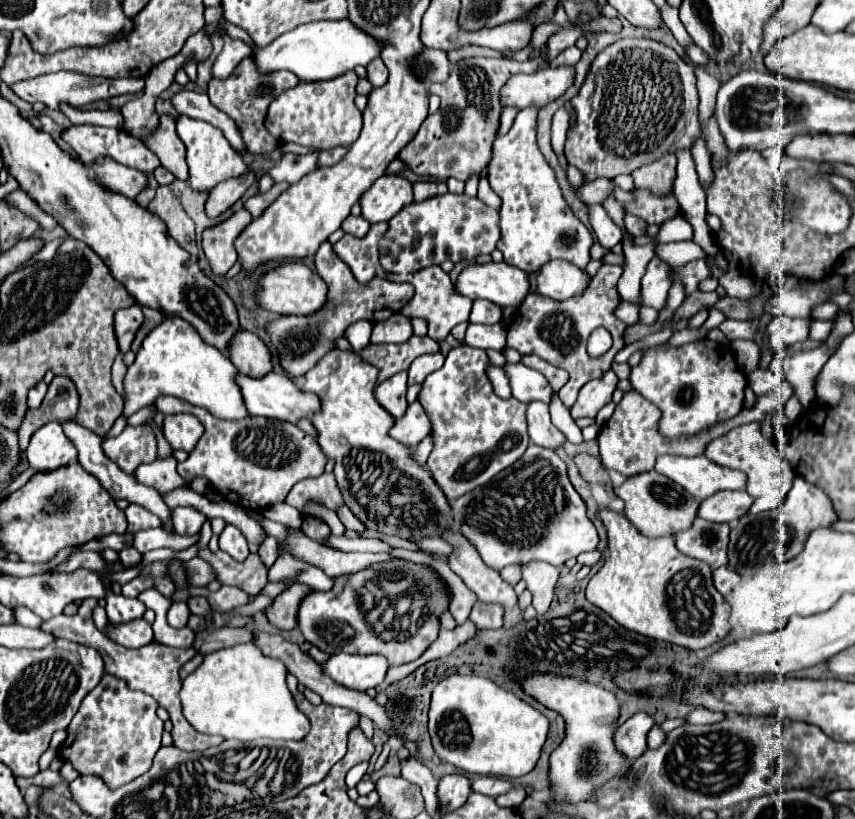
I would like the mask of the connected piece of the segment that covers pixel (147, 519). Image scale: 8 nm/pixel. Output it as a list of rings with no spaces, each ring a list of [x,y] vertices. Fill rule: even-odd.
[[[129,505],[125,509],[125,515],[127,515],[127,521],[129,521],[129,527],[127,527],[127,533],[137,533],[141,529],[151,529],[151,527],[161,527],[163,521],[159,521],[159,517],[155,517],[153,513],[147,513],[147,509],[143,509],[141,505]]]

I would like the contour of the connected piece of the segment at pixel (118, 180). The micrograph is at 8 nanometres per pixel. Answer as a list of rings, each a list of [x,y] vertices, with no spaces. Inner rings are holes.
[[[101,159],[99,165],[91,165],[91,177],[95,177],[99,183],[109,187],[115,193],[121,193],[129,199],[135,199],[141,191],[147,189],[147,175],[143,175],[137,169],[125,167],[121,163],[115,163],[113,159]]]

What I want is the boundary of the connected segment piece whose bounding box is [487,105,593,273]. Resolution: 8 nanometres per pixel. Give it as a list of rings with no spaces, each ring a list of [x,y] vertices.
[[[535,105],[523,109],[511,131],[493,145],[493,161],[487,179],[491,189],[501,197],[501,239],[497,249],[503,253],[505,263],[525,273],[533,273],[553,259],[571,261],[575,267],[585,269],[591,261],[593,237],[565,203],[555,173],[537,147],[537,115],[539,109],[535,109]]]

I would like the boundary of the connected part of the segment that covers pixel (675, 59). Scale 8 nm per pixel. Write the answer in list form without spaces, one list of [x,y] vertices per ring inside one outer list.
[[[621,39],[603,49],[571,105],[577,109],[583,135],[567,139],[565,155],[569,165],[583,173],[583,183],[633,173],[675,149],[691,151],[701,135],[693,67],[671,47],[653,39]]]

